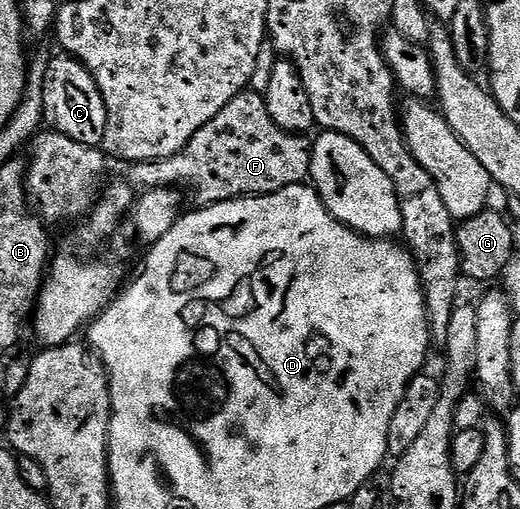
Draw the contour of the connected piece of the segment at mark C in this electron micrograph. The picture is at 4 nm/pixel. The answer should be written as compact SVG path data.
M53 55L44 79L44 118L49 129L61 132L66 138L74 138L74 142L93 146L104 143L108 121L104 99L88 67L73 56Z

